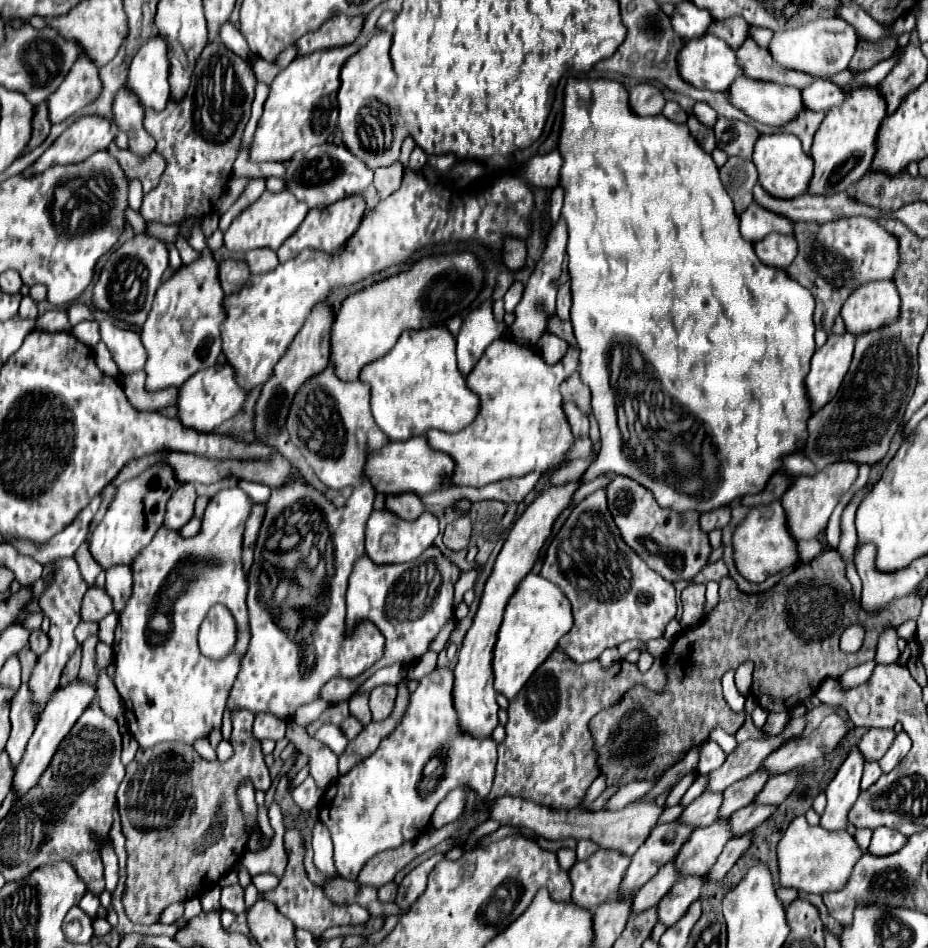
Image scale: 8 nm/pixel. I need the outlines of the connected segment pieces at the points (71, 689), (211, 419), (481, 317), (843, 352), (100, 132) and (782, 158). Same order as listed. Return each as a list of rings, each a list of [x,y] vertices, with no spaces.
[[[75,679],[71,685],[61,687],[59,693],[51,699],[51,703],[45,707],[45,711],[43,711],[43,715],[41,715],[41,719],[39,719],[27,747],[25,747],[25,753],[23,753],[23,757],[21,757],[19,765],[17,765],[15,779],[13,779],[15,799],[21,799],[31,787],[37,785],[37,781],[41,779],[41,773],[45,773],[45,769],[49,767],[49,761],[53,759],[53,753],[57,751],[57,745],[65,739],[65,735],[77,723],[77,719],[87,709],[87,705],[93,701],[93,697],[95,697],[95,687]]]
[[[217,363],[209,369],[201,369],[201,373],[195,373],[193,377],[189,377],[189,381],[185,381],[185,385],[181,385],[177,399],[179,419],[187,427],[193,427],[201,433],[209,433],[217,429],[221,423],[225,423],[227,419],[235,417],[241,411],[245,399],[247,399],[247,391],[237,385],[233,367],[229,363],[221,363],[221,365]]]
[[[483,301],[479,307],[471,309],[457,335],[457,363],[465,375],[475,367],[483,351],[503,333],[503,325],[493,319],[491,303],[493,301]]]
[[[845,333],[845,335],[829,335],[827,343],[815,351],[811,359],[811,371],[805,377],[807,399],[813,411],[821,409],[835,397],[851,365],[853,347],[855,337],[851,333]]]
[[[79,117],[49,149],[21,173],[21,177],[35,177],[39,171],[49,169],[51,165],[73,165],[81,163],[85,157],[93,155],[99,149],[107,149],[113,141],[111,123],[103,117]]]
[[[775,133],[775,135],[761,135],[755,143],[753,163],[759,171],[759,185],[769,191],[773,197],[799,197],[805,193],[809,179],[813,175],[813,159],[803,153],[801,141],[789,133]]]

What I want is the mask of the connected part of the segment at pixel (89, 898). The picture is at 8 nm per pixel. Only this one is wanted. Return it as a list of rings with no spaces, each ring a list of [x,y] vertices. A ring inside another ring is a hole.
[[[87,891],[79,902],[79,907],[85,911],[92,919],[96,918],[96,912],[100,906],[99,897]]]

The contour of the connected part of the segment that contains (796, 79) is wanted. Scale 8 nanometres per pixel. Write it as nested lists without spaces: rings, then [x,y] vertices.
[[[753,39],[745,41],[741,49],[737,49],[739,63],[743,67],[743,73],[751,79],[761,79],[761,81],[773,81],[779,85],[791,85],[805,89],[805,85],[811,85],[815,77],[795,71],[795,69],[785,69],[783,65],[777,65],[773,61],[773,55],[769,53],[767,47],[757,45]]]

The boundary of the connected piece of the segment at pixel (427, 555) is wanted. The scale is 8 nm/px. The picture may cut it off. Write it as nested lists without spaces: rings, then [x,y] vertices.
[[[435,545],[425,549],[421,557],[401,565],[373,565],[369,557],[365,555],[359,557],[355,561],[347,591],[347,619],[351,627],[359,619],[373,621],[387,639],[385,653],[371,669],[367,669],[355,679],[343,679],[343,677],[331,679],[323,687],[321,697],[333,703],[347,701],[357,689],[357,685],[361,685],[377,669],[395,663],[415,665],[429,651],[429,645],[437,637],[437,633],[453,619],[453,595],[459,575],[461,569],[455,563],[451,563]]]

